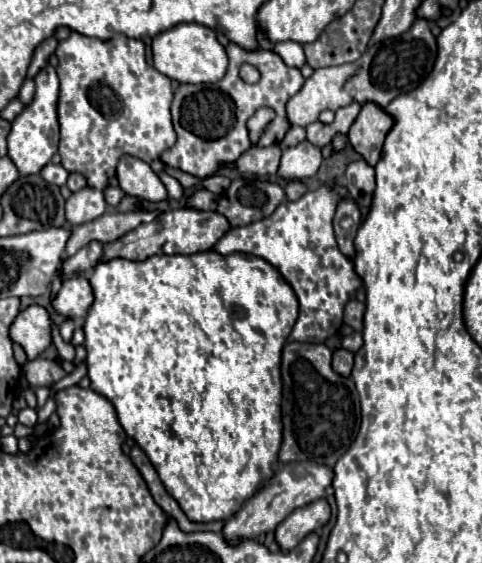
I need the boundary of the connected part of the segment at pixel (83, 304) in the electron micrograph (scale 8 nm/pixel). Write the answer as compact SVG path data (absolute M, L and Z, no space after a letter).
M75 276L63 280L53 308L65 318L85 318L93 300L95 298L91 294L91 284L87 282L87 276Z

